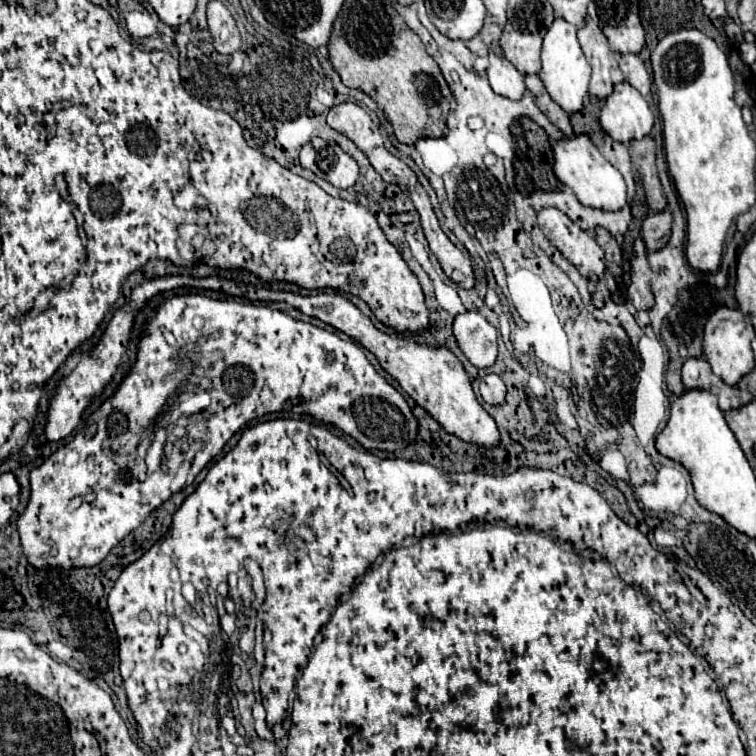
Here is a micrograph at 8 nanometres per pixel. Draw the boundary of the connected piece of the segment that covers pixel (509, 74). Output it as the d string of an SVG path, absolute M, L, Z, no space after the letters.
M489 52L489 68L487 68L487 76L489 76L489 84L491 88L511 100L519 100L525 92L525 82L523 82L523 74L503 56L497 56L495 52Z

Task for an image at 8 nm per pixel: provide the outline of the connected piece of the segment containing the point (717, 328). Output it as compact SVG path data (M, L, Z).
M717 306L715 312L707 318L707 324L703 328L703 356L711 364L713 374L717 374L723 382L735 386L743 374L751 372L755 368L751 340L755 338L755 330L749 322L745 322L743 314L735 308Z

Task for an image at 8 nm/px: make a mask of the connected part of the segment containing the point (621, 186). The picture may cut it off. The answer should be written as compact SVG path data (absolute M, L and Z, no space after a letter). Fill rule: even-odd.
M587 134L561 138L553 146L555 152L555 176L569 186L581 204L591 208L603 208L603 210L621 210L625 206L625 180L617 168L613 168L603 154L597 150L597 146L589 140Z

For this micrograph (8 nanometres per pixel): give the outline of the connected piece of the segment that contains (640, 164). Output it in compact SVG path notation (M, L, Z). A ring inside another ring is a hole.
M643 136L641 140L631 140L629 154L631 154L633 166L637 168L637 172L641 176L649 208L653 212L665 210L667 198L663 194L663 188L661 188L661 182L657 176L657 166L655 166L655 140L651 136Z

